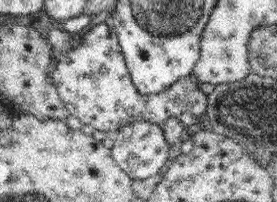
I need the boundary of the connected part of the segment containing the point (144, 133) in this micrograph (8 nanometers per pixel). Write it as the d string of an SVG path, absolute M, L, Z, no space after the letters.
M136 122L127 125L113 136L115 143L111 149L112 158L118 164L118 167L132 180L144 180L158 175L168 162L170 144L168 144L165 130L160 123Z

